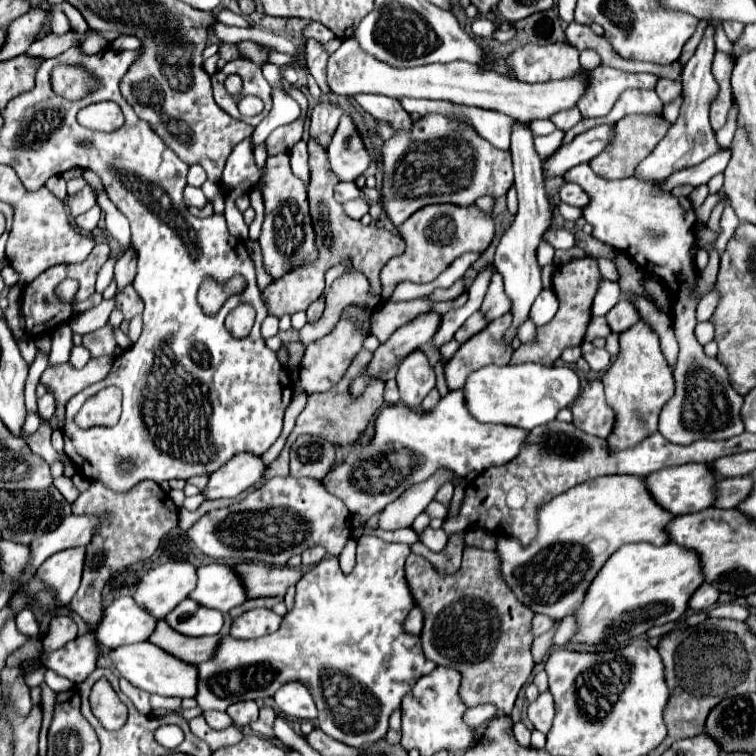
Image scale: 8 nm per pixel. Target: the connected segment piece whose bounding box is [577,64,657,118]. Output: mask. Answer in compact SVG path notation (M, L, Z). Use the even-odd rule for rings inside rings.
M597 66L587 74L587 88L581 100L577 102L577 108L581 110L583 118L599 118L605 116L617 96L627 88L655 88L657 76L653 74L633 74L609 66Z

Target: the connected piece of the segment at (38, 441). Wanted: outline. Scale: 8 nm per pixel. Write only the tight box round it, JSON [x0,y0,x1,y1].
[31,426,61,464]

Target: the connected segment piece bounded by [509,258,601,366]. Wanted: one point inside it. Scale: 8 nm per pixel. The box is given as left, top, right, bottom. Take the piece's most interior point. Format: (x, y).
(575, 283)

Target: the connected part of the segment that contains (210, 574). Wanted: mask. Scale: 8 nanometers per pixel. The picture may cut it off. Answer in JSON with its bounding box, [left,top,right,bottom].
[189,564,247,612]

